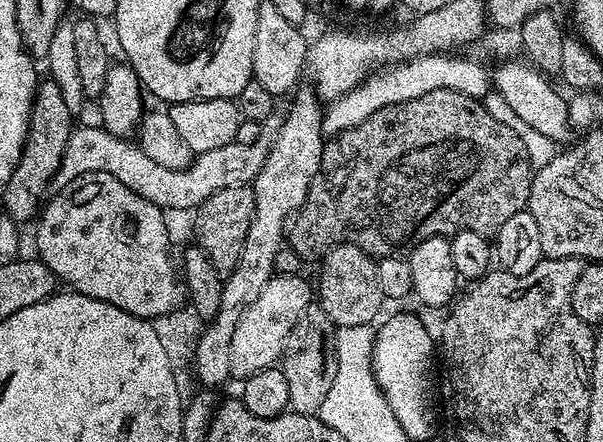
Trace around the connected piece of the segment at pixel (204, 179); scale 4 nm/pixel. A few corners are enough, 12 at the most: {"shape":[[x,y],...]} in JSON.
{"shape":[[103,126],[74,127],[50,193],[119,178],[157,208],[196,210],[252,185],[270,141],[198,152],[169,170]]}

